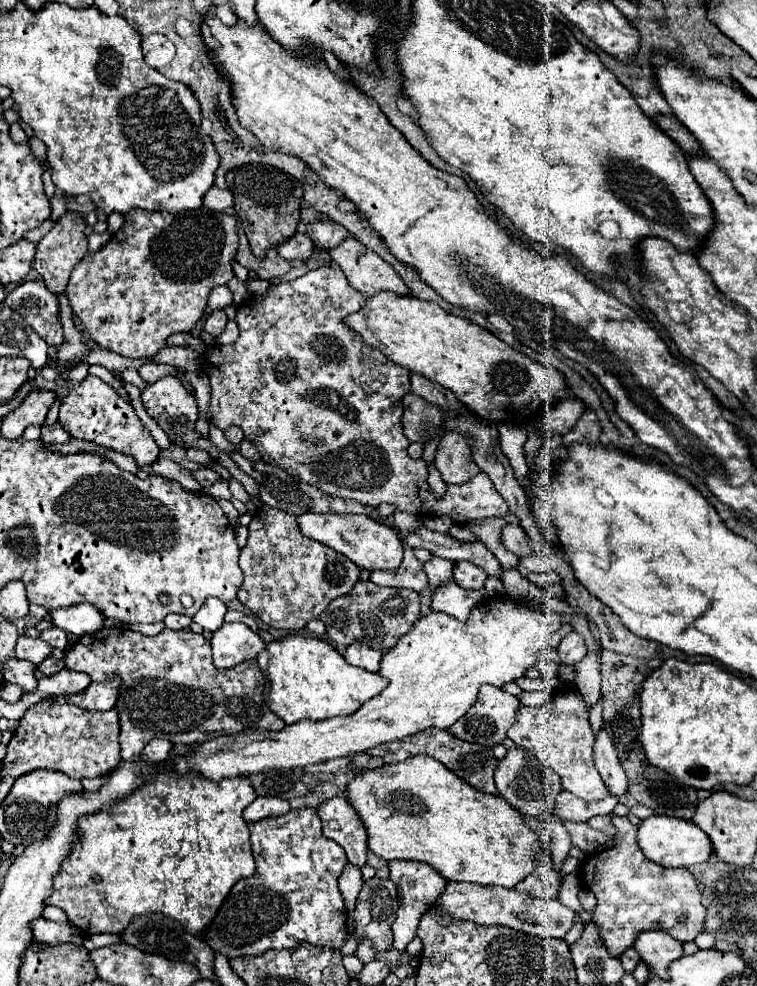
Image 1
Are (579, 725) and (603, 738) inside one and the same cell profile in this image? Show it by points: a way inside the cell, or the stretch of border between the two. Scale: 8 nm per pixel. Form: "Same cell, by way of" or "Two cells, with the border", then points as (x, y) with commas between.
Two cells, with the border (595, 736), (593, 749), (594, 764), (599, 775), (603, 778), (604, 786), (610, 794)

